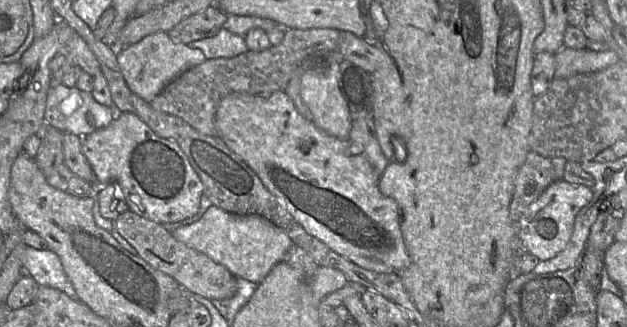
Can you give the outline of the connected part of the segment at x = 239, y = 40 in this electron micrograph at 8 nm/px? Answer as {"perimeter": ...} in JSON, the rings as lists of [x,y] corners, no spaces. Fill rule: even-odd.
{"perimeter":[[[223,27],[215,36],[192,41],[188,46],[200,49],[206,59],[232,58],[249,50],[244,37]]]}

